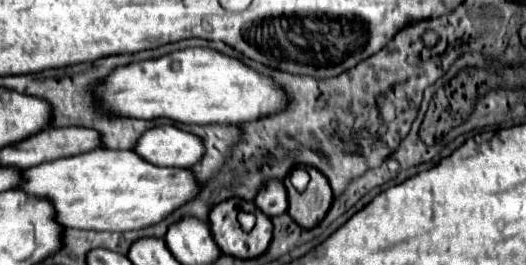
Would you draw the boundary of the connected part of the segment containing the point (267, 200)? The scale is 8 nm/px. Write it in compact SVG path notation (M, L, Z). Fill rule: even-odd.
M269 179L263 183L263 187L259 189L259 193L255 195L255 205L267 215L267 217L275 217L287 211L289 203L287 203L287 189L281 181L277 179Z

